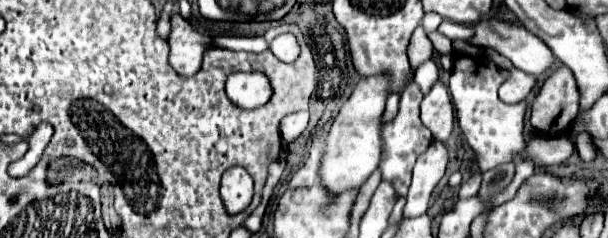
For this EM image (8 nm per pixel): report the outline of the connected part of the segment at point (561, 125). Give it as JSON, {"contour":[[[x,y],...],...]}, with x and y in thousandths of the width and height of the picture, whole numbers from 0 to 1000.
{"contour":[[[916,286],[890,361],[873,445],[873,529],[890,571],[929,563],[952,462],[952,378],[939,294]]]}

